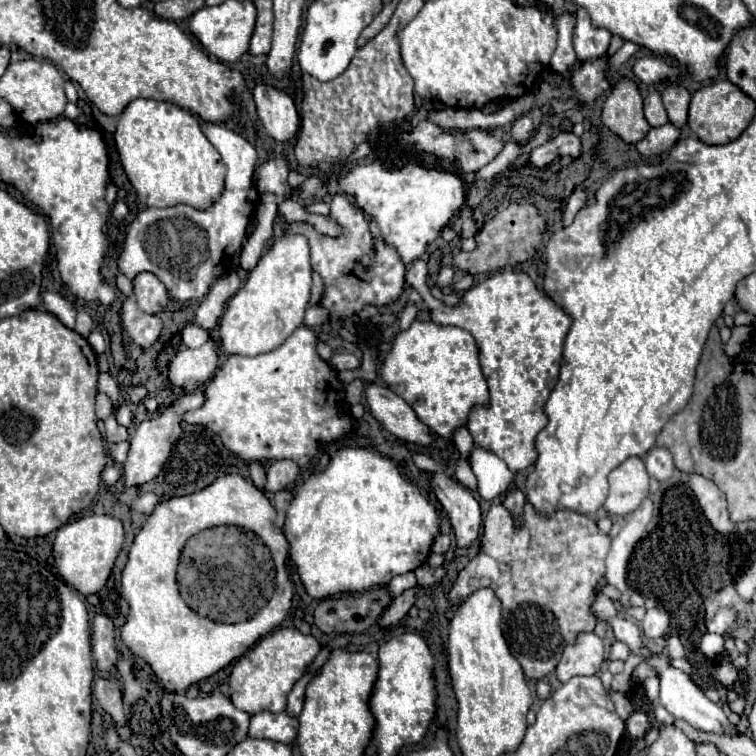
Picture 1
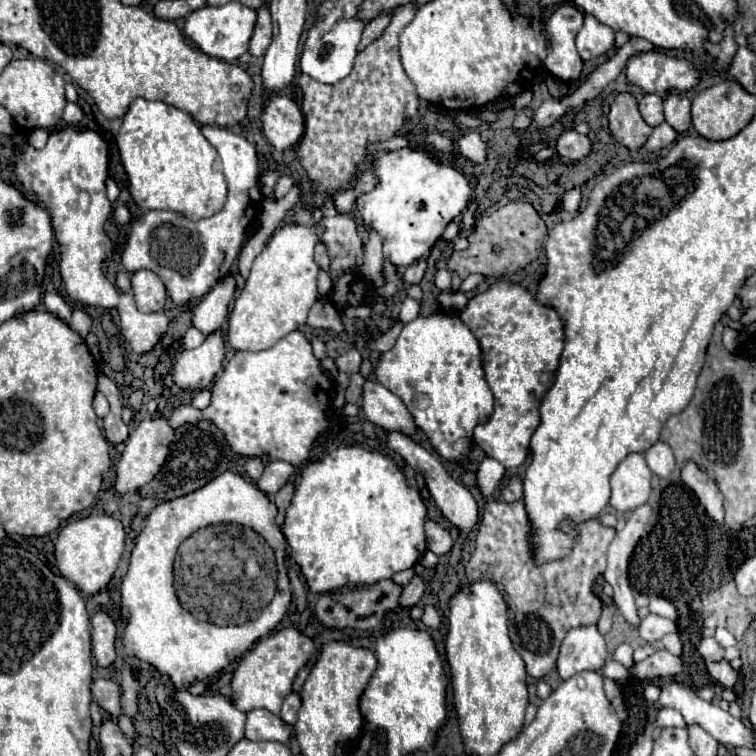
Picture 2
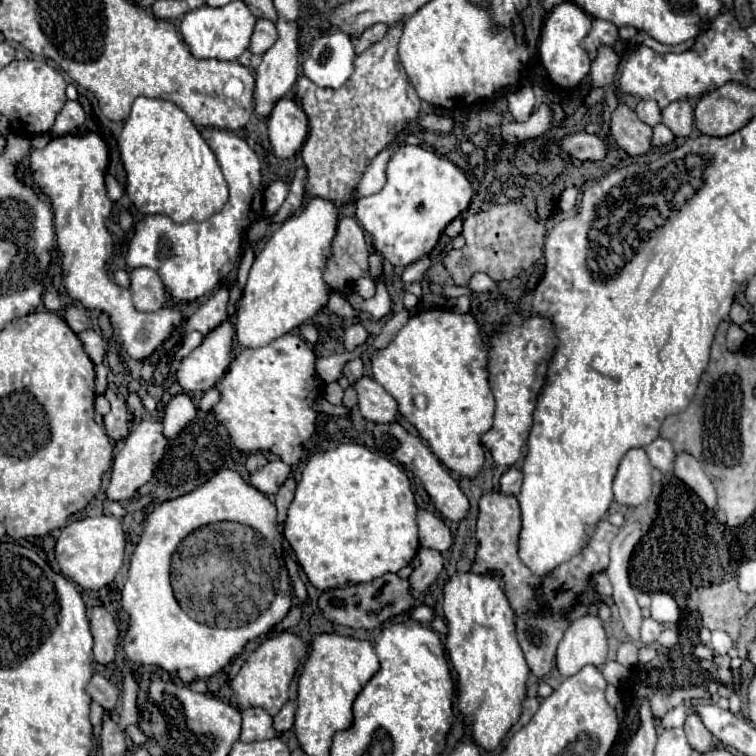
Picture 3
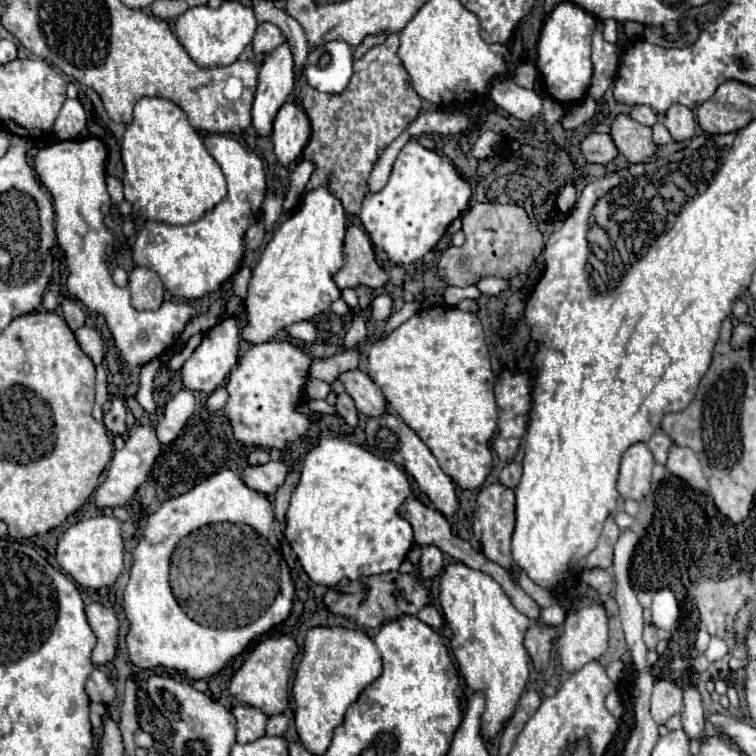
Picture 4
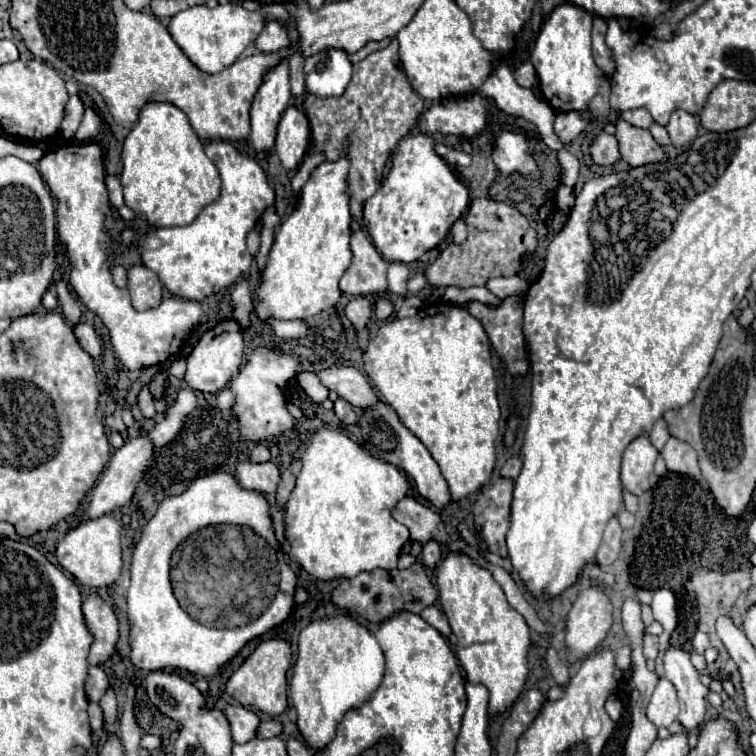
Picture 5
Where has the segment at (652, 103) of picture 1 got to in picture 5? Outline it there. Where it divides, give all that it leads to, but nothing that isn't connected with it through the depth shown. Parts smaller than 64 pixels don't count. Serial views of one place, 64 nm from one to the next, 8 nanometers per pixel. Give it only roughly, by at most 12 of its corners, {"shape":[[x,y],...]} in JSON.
{"shape":[[646,108],[626,110],[620,114],[626,122],[638,128],[654,124]]}

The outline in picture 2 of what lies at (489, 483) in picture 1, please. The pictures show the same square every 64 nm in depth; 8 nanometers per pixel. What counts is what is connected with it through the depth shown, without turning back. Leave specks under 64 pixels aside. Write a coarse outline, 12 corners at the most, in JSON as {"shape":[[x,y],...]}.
{"shape":[[484,456],[476,478],[490,498],[506,478],[506,468]]}

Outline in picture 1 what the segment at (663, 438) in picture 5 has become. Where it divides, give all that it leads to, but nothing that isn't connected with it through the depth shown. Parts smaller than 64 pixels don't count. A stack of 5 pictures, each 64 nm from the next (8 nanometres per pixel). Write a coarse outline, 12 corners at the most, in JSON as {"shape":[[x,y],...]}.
{"shape":[[654,446],[646,458],[646,470],[658,482],[674,472],[666,448]]}

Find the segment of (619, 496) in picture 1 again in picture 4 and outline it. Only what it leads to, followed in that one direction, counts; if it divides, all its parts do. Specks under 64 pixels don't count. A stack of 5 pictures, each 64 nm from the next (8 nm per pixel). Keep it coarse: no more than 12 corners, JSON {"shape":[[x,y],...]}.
{"shape":[[632,444],[620,464],[622,500],[650,492],[652,452]]}

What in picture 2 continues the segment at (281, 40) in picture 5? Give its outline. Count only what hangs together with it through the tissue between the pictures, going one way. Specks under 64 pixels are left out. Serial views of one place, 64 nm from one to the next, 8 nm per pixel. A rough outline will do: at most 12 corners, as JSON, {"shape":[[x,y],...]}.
{"shape":[[268,6],[258,8],[250,38],[250,54],[264,56],[272,42]]}

